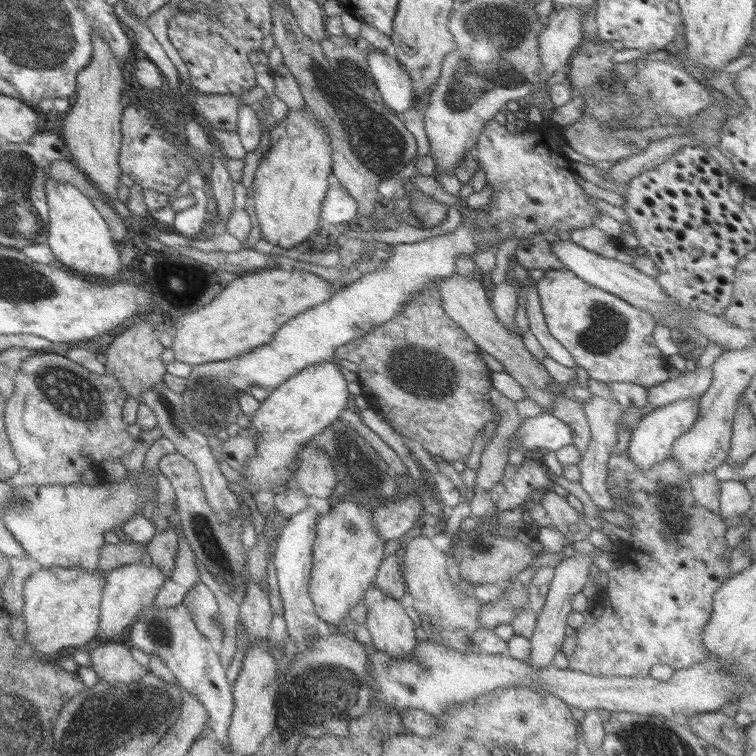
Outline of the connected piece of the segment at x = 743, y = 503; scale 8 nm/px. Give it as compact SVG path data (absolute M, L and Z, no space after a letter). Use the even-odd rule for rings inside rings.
M733 479L718 481L717 506L719 517L729 519L744 517L751 507L751 496L745 485Z

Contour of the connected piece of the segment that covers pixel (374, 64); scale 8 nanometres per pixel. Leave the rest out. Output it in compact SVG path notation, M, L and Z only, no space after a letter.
M379 50L364 51L369 77L375 84L383 105L400 115L415 105L411 79L395 58L385 56Z

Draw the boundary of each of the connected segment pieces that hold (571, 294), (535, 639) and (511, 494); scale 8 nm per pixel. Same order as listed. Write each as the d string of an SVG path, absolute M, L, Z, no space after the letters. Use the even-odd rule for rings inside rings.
M565 267L544 271L543 276L536 281L536 289L548 333L565 347L576 366L583 368L589 378L597 382L628 382L647 389L670 378L667 363L652 339L656 322L649 313L629 306L604 290L589 286L589 283L583 282Z
M575 553L570 558L559 559L559 564L553 569L553 578L548 585L548 590L542 598L542 609L536 615L536 626L528 639L530 643L529 654L524 662L530 668L543 668L551 664L551 659L557 652L560 652L562 642L565 638L565 620L572 611L570 600L574 594L577 594L589 576L589 565L594 563L592 556L587 554Z
M538 455L533 461L523 460L519 466L507 464L501 478L488 492L495 512L517 509L534 492L548 487L552 479Z

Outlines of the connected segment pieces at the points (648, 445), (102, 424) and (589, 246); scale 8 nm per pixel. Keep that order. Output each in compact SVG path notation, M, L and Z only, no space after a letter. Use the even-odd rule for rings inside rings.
M683 398L647 412L630 431L626 454L637 470L647 470L670 458L672 442L694 424L698 413L697 398Z
M35 352L21 362L13 377L14 388L5 401L3 411L4 431L18 462L18 471L4 480L12 488L50 484L65 486L82 482L81 475L89 466L101 460L120 459L133 448L136 440L125 430L127 424L122 418L122 406L127 396L117 379L106 372L93 374L57 354L60 353Z
M593 226L570 230L569 236L571 237L571 242L577 246L608 259L614 259L622 246L619 238L606 235L603 231Z

